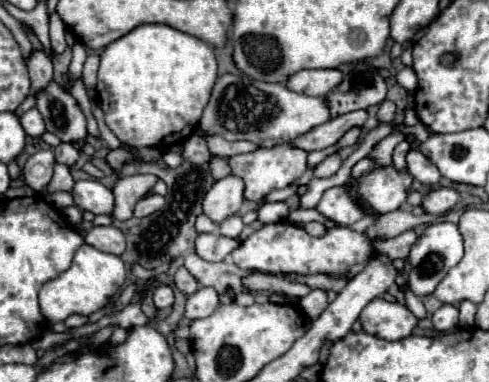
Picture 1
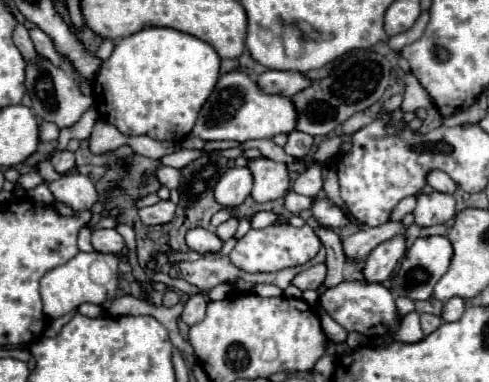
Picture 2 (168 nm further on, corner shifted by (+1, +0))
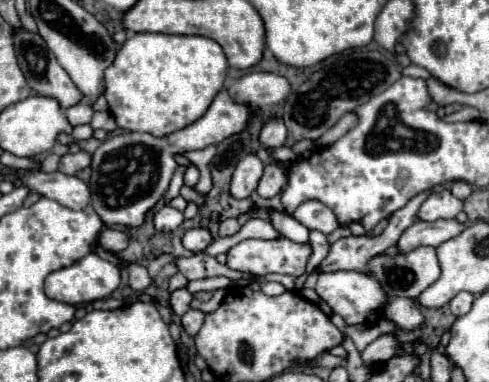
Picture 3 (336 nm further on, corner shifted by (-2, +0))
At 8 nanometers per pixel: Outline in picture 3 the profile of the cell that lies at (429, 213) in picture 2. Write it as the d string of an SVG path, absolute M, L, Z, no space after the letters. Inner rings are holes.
M442 190L442 192L434 192L432 198L428 198L420 206L418 218L426 222L434 222L440 218L454 218L460 210L462 210L462 200L452 196L450 190Z

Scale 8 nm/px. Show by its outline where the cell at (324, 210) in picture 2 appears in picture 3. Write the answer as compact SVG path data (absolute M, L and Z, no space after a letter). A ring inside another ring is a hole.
M306 200L302 202L294 214L292 214L300 224L304 224L308 230L318 230L322 234L330 234L338 228L336 214L328 206L324 206L320 200Z

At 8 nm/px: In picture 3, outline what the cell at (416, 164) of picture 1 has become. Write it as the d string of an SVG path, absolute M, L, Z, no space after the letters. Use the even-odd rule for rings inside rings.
M454 182L452 188L450 188L450 192L452 192L456 198L466 200L466 198L472 194L472 186L470 186L468 182Z

